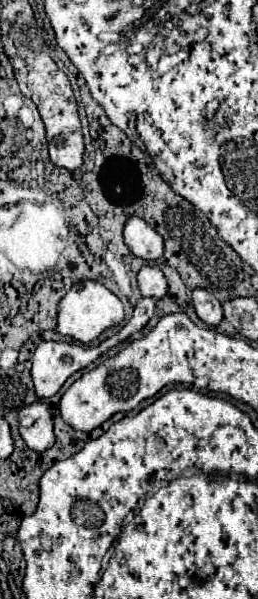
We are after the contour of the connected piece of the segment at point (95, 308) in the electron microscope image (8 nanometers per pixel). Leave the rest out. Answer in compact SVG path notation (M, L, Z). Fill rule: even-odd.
M85 280L85 282L77 282L67 294L65 298L59 302L59 324L57 324L57 332L61 336L69 336L73 340L79 340L83 344L93 342L103 330L123 322L125 314L123 314L123 304L121 300L107 290L101 282L95 280Z

